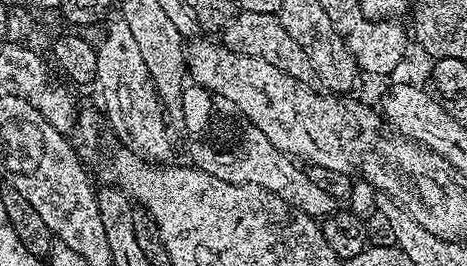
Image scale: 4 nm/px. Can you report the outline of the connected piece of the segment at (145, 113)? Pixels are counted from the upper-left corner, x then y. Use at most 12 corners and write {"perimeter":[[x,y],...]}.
{"perimeter":[[122,19],[104,26],[96,82],[119,143],[172,157],[141,50]]}

